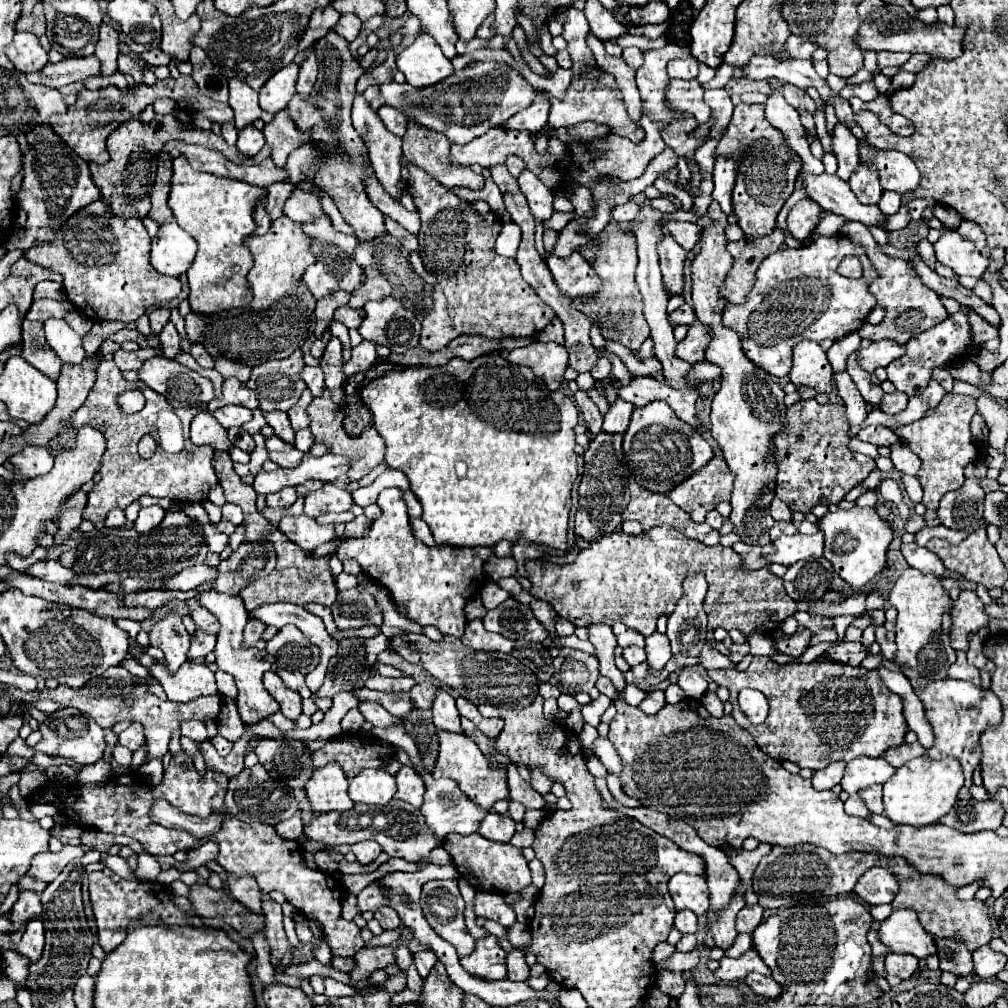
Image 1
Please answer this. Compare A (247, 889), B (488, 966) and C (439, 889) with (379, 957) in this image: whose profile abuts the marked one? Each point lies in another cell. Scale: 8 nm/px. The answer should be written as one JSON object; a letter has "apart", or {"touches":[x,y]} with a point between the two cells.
{"A":"apart","B":"apart","C":"apart"}

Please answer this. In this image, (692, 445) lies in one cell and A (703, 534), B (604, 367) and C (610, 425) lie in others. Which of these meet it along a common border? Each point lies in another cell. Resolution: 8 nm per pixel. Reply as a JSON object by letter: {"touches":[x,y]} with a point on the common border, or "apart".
{"A":{"touches":[647,487]},"B":"apart","C":{"touches":[629,421]}}

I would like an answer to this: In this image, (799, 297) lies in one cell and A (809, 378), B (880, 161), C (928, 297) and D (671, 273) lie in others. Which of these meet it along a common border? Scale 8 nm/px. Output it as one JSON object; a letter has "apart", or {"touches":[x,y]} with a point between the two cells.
{"A":{"touches":[793,349]},"B":"apart","C":{"touches":[869,260]},"D":"apart"}

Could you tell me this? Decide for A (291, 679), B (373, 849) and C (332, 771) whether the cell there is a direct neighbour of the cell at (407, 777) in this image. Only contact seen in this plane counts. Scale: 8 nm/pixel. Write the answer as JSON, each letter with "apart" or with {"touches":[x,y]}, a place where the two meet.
{"A":"apart","B":"apart","C":"apart"}

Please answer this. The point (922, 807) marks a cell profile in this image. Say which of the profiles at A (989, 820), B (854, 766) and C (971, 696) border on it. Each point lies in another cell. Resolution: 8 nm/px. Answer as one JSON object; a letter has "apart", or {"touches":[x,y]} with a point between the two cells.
{"A":{"touches":[949,811]},"B":{"touches":[889,777]},"C":{"touches":[954,759]}}

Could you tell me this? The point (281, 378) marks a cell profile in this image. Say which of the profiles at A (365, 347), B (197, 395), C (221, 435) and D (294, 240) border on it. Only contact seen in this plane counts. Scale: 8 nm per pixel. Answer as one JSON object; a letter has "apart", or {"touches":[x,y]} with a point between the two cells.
{"A":"apart","B":"apart","C":"apart","D":{"touches":[275,359]}}

